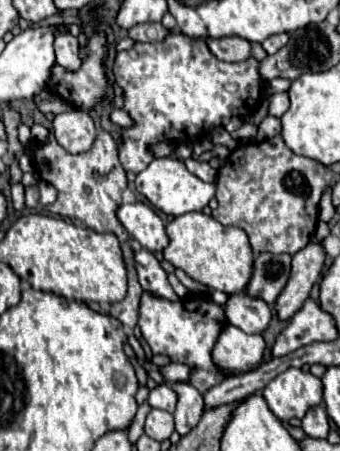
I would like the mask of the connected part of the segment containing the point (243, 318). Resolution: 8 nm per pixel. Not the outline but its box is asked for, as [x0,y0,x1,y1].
[226,293,272,335]

